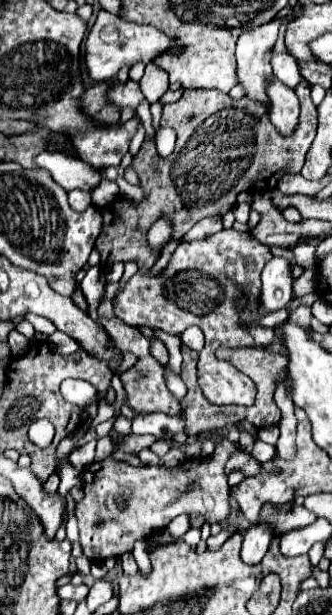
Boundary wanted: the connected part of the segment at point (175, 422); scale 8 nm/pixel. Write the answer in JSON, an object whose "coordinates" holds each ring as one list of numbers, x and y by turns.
{"coordinates":[[147,413,147,415,135,415,131,421,133,433,143,435,159,435,159,437,173,437,177,431,183,431,183,417,181,415,165,415,165,413]]}

